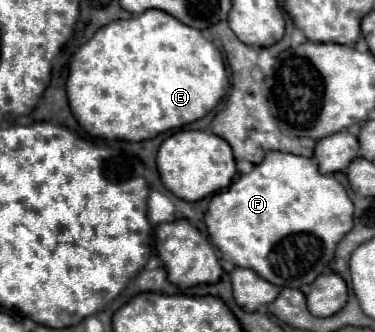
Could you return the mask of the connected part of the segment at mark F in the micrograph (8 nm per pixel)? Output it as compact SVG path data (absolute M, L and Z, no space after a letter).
M269 151L251 173L239 175L229 189L217 193L209 201L205 224L211 243L219 249L225 261L253 269L273 285L303 289L327 269L333 261L337 243L353 229L353 203L333 175L319 173L315 159Z

